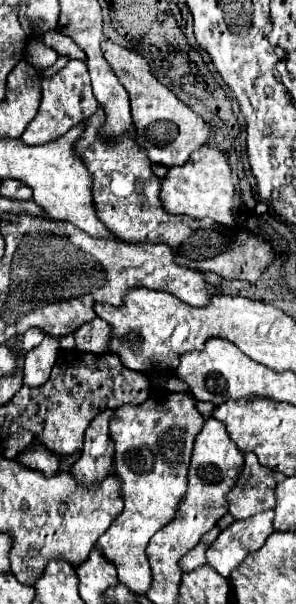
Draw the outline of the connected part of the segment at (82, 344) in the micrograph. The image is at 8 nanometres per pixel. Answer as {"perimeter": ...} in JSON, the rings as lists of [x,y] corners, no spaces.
{"perimeter":[[[96,317],[88,323],[84,323],[80,329],[74,333],[76,337],[76,349],[82,353],[106,353],[108,351],[108,341],[110,341],[110,325]]]}

